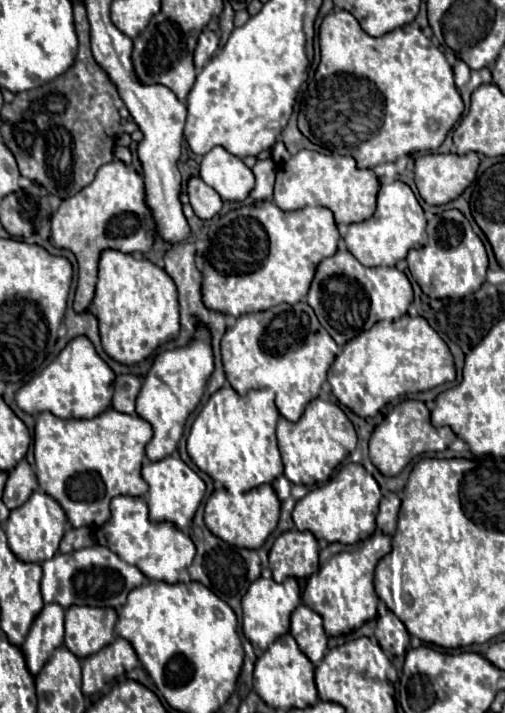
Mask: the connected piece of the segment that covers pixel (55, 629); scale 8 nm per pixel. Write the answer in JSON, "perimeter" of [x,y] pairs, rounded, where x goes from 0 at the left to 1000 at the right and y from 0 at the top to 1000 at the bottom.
{"perimeter":[[[89,847],[81,861],[69,867],[53,900],[42,906],[61,948],[73,948],[85,931],[101,923],[101,914],[125,906],[125,867],[129,856],[117,847]]]}

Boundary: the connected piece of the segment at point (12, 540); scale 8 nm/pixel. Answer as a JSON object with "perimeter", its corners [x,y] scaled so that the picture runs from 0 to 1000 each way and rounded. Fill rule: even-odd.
{"perimeter":[[[73,687],[61,693],[61,698],[46,710],[22,715],[22,724],[6,741],[10,741],[14,763],[22,774],[42,788],[81,791],[85,785],[97,785],[101,780],[109,780],[129,746],[129,732],[133,732],[133,724],[125,712],[97,693],[89,693],[85,687]]]}

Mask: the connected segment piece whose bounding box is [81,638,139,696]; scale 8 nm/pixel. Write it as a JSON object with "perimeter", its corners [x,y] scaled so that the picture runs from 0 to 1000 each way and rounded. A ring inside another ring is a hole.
{"perimeter":[[[232,895],[224,903],[208,906],[192,917],[164,926],[160,965],[172,976],[192,973],[208,965],[208,959],[216,959],[224,951],[259,942],[271,931],[275,926],[263,906],[251,898]]]}

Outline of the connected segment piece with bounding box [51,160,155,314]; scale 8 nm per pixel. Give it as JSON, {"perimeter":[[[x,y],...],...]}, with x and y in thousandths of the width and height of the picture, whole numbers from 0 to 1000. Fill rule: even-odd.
{"perimeter":[[[224,224],[196,236],[188,252],[156,272],[121,283],[101,306],[101,337],[113,348],[133,348],[156,367],[156,398],[149,407],[149,438],[164,440],[184,415],[192,396],[192,367],[204,351],[224,348],[244,356],[287,356],[307,337],[307,311],[287,286],[283,250],[244,227]]]}

